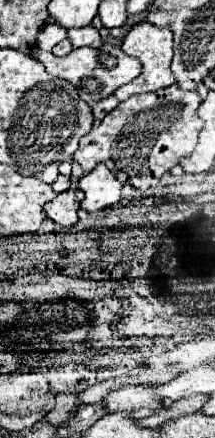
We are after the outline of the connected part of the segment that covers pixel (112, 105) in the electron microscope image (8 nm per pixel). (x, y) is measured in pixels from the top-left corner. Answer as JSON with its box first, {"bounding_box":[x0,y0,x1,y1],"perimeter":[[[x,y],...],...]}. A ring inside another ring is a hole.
{"bounding_box":[92,95,120,117],"perimeter":[[[110,95],[110,97],[106,97],[106,99],[100,99],[92,109],[94,109],[94,117],[106,117],[112,109],[116,109],[116,105],[118,105],[120,101],[114,97],[114,95]]]}

